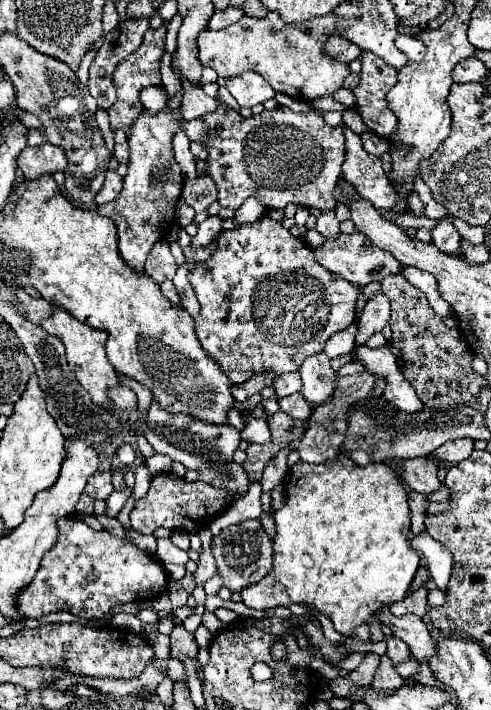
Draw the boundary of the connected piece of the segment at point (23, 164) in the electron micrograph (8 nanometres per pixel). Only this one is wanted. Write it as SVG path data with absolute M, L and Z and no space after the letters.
M44 142L40 146L28 146L18 156L18 166L26 180L36 180L46 174L66 170L66 154L60 146Z

